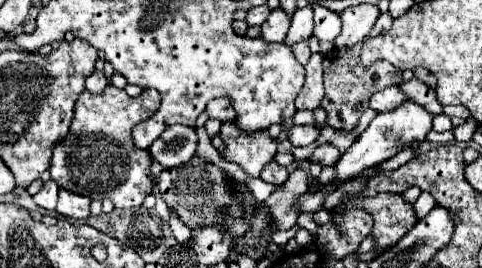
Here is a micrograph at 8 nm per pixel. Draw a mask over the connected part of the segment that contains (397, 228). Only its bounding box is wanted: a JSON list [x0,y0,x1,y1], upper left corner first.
[348,193,416,249]

